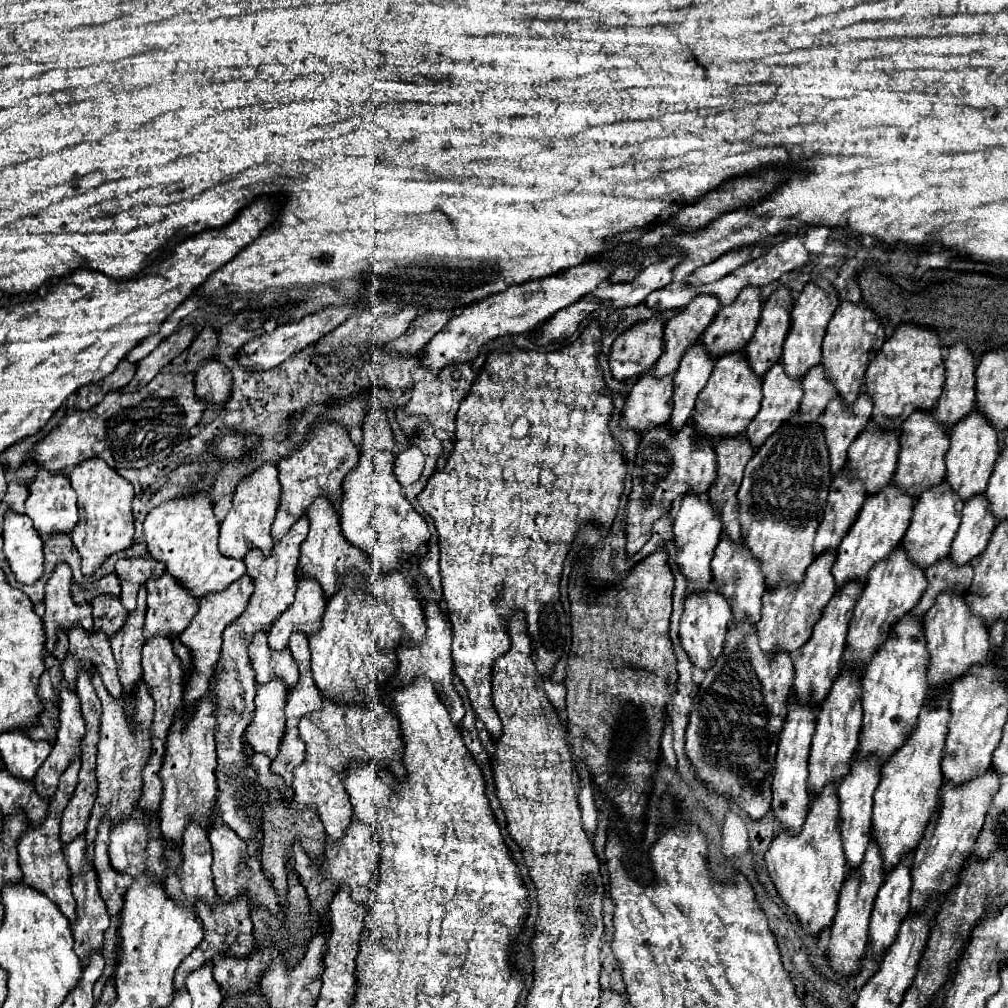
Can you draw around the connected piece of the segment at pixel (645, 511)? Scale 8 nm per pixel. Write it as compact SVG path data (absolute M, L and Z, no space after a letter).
M667 425L653 427L647 431L645 437L641 437L635 467L631 471L633 489L627 503L627 515L625 515L625 533L627 533L627 545L625 553L627 557L633 557L637 551L643 549L647 539L651 537L653 523L663 517L667 511L673 509L675 501L683 499L683 495L703 495L709 491L711 483L715 483L715 451L709 439L697 437L695 439L695 427L685 425L681 431L673 435Z

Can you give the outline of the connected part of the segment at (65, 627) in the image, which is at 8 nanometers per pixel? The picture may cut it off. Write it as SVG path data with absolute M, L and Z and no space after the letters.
M59 565L53 577L45 585L45 633L47 633L47 651L53 653L53 647L59 639L61 631L69 631L71 627L79 625L85 631L93 631L93 617L91 605L83 603L77 605L71 599L71 569L67 565Z

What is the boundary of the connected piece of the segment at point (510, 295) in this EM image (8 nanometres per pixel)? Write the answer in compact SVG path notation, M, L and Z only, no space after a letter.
M595 261L595 263L581 263L575 269L569 269L565 273L539 279L539 281L527 281L523 285L511 285L503 293L495 293L479 303L467 305L461 315L451 317L449 323L427 343L427 347L421 351L421 365L429 367L433 373L439 373L447 365L459 365L473 361L481 347L497 337L507 335L519 335L529 333L543 321L547 321L551 315L555 315L559 309L577 303L585 295L597 289L601 281L607 279L611 273L615 261Z

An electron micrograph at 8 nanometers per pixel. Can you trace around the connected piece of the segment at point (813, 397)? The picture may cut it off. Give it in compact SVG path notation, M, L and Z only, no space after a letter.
M823 365L813 367L801 381L803 399L801 399L801 413L803 423L815 423L819 415L827 409L827 403L835 397L835 387L825 379Z

